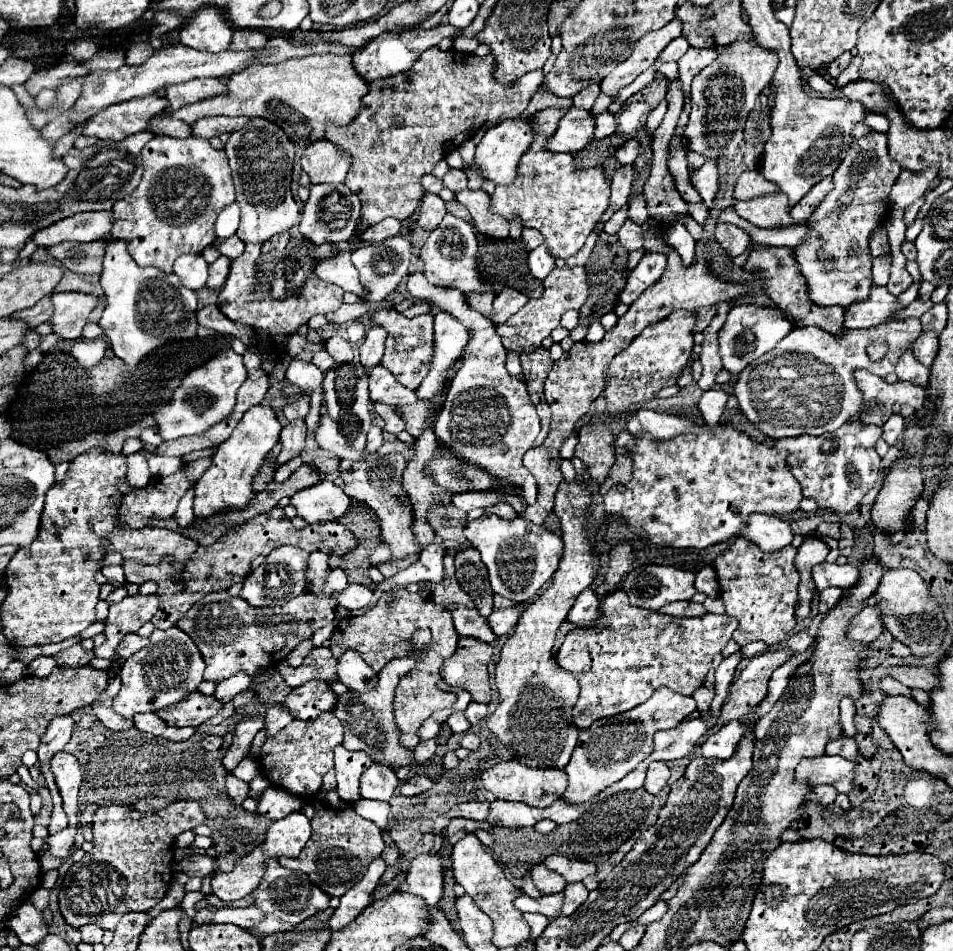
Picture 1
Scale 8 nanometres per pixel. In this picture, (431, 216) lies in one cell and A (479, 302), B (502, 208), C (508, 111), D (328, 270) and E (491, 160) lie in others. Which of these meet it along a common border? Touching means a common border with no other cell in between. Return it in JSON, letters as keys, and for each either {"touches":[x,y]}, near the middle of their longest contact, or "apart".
{"A":"apart","B":"apart","C":{"touches":[420,201]},"D":"apart","E":"apart"}

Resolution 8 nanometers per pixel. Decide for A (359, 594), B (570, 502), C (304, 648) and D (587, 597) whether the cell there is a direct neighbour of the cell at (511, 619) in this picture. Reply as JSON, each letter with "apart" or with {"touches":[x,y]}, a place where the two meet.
{"A":"apart","B":{"touches":[517,621]},"C":"apart","D":"apart"}

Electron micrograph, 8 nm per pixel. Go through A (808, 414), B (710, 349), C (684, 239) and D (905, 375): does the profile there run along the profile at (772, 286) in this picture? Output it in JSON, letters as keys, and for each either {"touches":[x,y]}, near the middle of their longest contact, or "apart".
{"A":{"touches":[822,329]},"B":"apart","C":"apart","D":"apart"}

